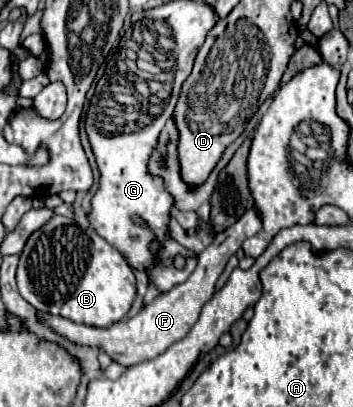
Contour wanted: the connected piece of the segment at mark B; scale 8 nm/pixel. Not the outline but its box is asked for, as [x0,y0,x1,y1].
[16,215,136,327]

